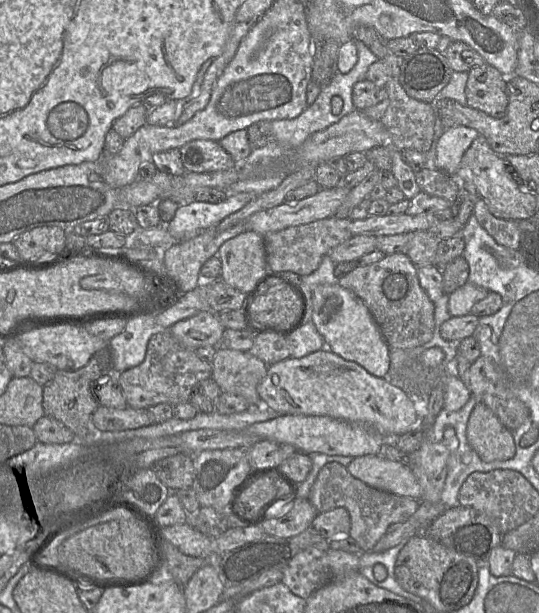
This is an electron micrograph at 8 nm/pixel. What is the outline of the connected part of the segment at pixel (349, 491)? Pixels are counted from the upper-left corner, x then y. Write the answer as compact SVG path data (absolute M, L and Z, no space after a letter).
M337 462L327 463L320 469L310 489L308 500L317 513L345 508L350 516L349 536L357 542L361 551L368 552L373 550L389 529L395 529L407 521L420 506L420 500L368 486L353 477L346 467Z

